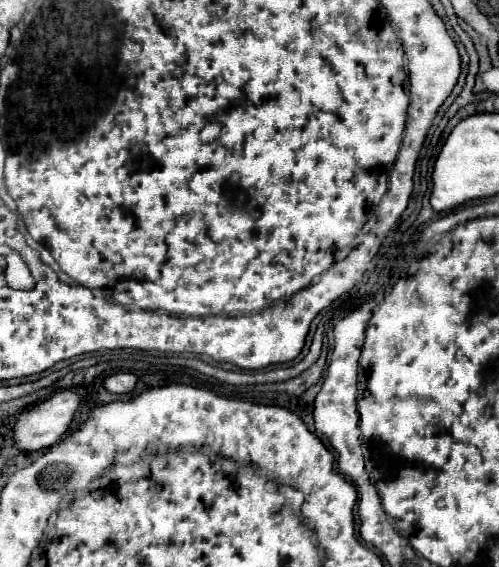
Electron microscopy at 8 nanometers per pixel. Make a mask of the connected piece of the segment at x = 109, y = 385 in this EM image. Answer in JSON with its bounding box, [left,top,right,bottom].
[104,372,138,394]

